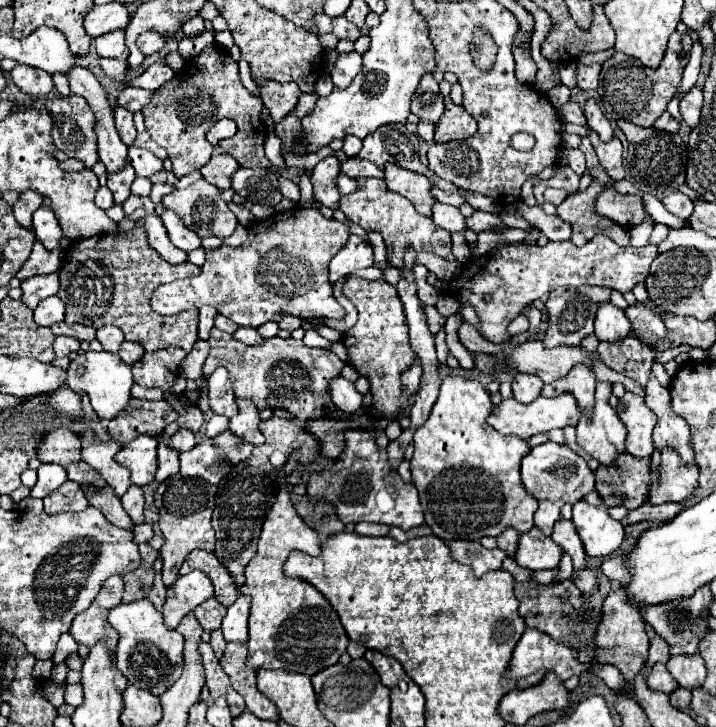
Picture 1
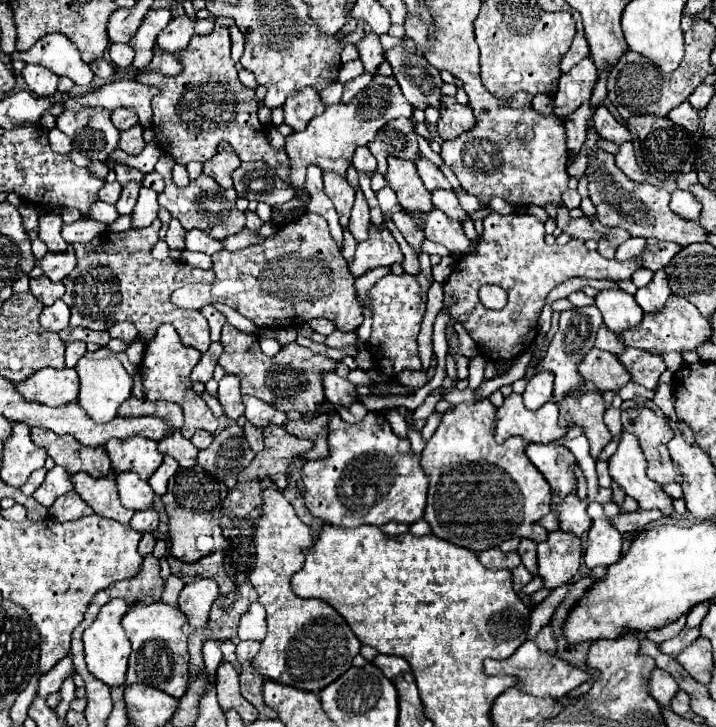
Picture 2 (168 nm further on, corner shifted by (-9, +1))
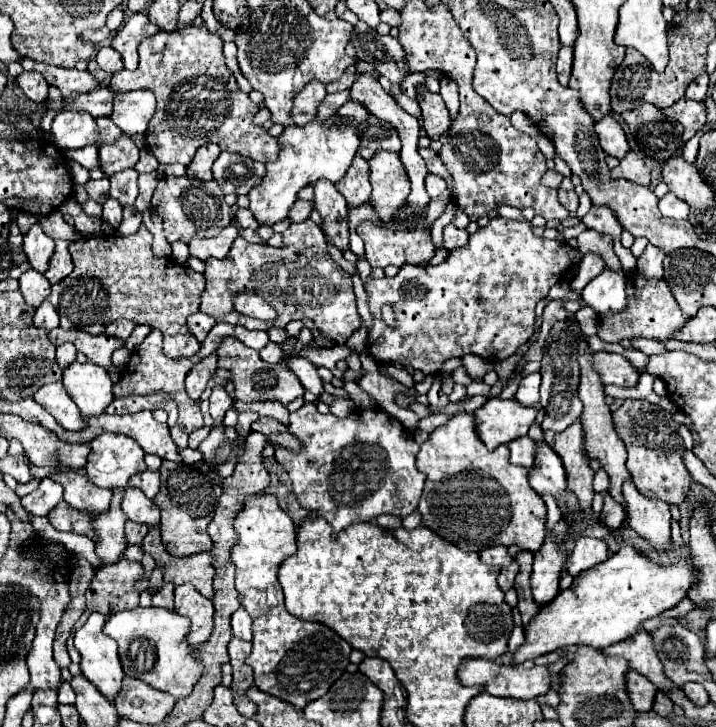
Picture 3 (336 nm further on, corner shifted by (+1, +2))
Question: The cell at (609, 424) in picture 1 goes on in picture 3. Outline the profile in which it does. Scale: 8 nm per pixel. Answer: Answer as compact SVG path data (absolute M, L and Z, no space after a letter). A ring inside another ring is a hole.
M626 482L624 488L624 498L628 504L628 514L626 520L632 530L636 530L638 536L650 542L650 546L658 552L670 552L670 508L666 502L660 500L648 500L642 496L634 482Z

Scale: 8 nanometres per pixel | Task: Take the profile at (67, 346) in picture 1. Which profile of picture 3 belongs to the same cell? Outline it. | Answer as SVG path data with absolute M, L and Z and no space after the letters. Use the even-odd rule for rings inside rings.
M70 342L58 346L58 348L56 348L56 360L58 360L58 366L64 370L64 368L68 368L72 362L76 362L76 352L78 352L78 350L76 350L74 344L70 344Z

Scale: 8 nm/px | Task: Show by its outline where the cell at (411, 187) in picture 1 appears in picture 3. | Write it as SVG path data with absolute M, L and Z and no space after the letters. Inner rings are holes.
M378 150L378 154L368 160L368 164L372 184L372 196L368 204L382 222L390 222L394 212L406 202L410 194L410 180L400 156L394 152Z

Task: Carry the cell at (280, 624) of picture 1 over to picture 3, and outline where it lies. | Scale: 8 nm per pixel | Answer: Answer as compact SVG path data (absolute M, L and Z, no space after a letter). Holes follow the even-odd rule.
M250 496L244 510L234 520L238 542L232 548L236 564L236 590L240 606L252 618L252 654L246 664L254 670L254 684L270 696L276 696L296 710L318 700L344 674L352 646L334 630L318 622L304 622L290 616L284 608L284 594L276 578L286 556L296 554L296 526L278 506L274 496Z

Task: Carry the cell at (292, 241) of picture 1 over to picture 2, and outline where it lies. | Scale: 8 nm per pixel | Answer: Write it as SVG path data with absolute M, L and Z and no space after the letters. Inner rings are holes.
M302 213L292 221L278 225L276 235L260 245L240 251L218 251L212 255L216 279L208 285L192 283L172 293L172 303L182 309L202 309L212 303L224 303L248 317L256 327L282 329L296 327L314 317L330 319L340 331L356 331L362 325L362 307L356 301L354 277L348 275L348 263L338 243L328 231L324 217Z

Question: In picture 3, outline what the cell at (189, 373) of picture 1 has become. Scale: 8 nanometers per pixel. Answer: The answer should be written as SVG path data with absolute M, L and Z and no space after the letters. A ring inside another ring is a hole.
M210 354L208 358L200 360L186 376L186 392L192 400L200 402L200 394L204 392L206 384L214 378L216 372L216 354Z

